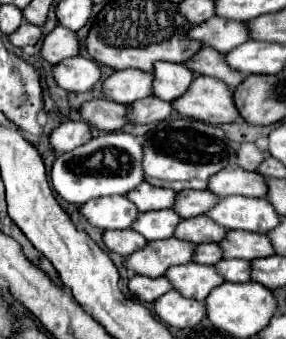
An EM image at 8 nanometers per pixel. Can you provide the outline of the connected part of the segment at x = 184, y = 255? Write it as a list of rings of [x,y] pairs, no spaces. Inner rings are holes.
[[[177,238],[155,240],[155,242],[147,242],[145,248],[141,248],[141,252],[133,252],[125,256],[123,266],[139,276],[159,278],[165,274],[169,266],[191,262],[193,250],[195,246],[185,240],[177,240]]]

